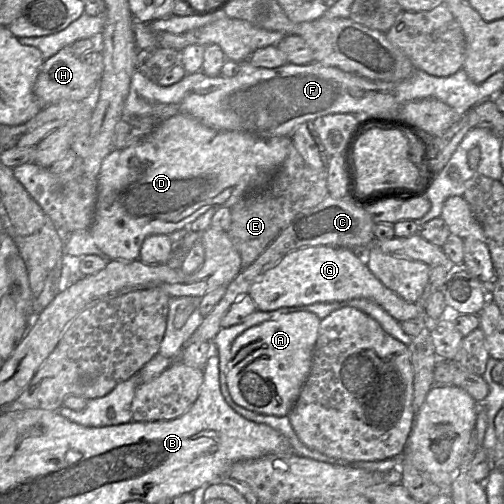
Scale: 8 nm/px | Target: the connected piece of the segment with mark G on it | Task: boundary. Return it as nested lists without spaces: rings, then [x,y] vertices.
[[[310,246],[292,251],[255,281],[247,294],[259,311],[362,298],[377,303],[399,322],[420,318],[424,309],[403,300],[384,286],[368,269],[365,258],[358,251],[335,246]]]

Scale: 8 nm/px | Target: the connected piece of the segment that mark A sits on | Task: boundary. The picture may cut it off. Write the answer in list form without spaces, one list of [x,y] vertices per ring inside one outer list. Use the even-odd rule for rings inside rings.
[[[296,311],[241,333],[232,344],[227,367],[232,400],[258,414],[288,416],[310,373],[320,321],[312,312]]]

